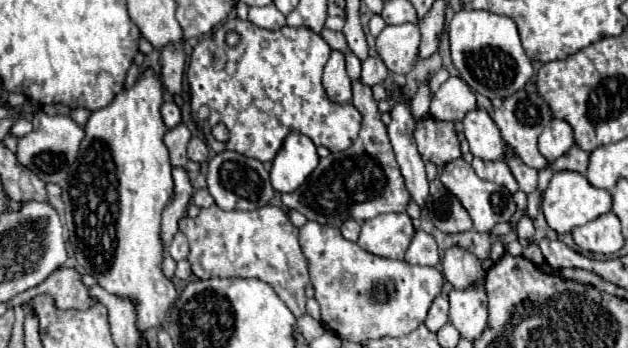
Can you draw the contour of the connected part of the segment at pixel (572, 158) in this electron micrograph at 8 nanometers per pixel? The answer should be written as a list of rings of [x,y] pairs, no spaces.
[[[573,146],[565,156],[557,158],[555,162],[551,162],[549,166],[553,168],[553,172],[561,172],[561,170],[573,170],[579,174],[585,174],[589,164],[589,152],[583,152],[579,146]]]

